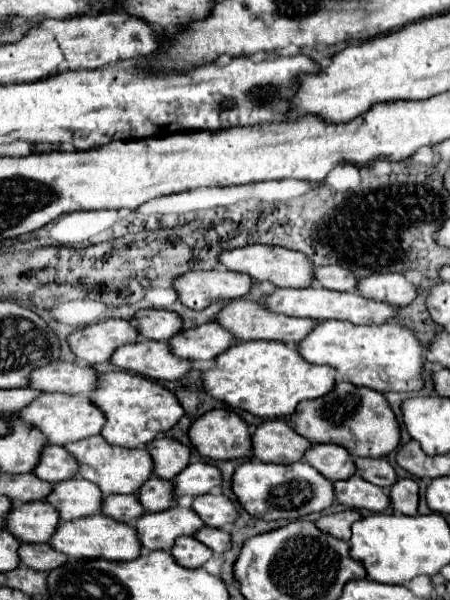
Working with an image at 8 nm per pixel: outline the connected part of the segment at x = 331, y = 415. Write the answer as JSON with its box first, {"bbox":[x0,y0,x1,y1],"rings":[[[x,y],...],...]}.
{"bbox":[289,380,399,458],"rings":[[[337,380],[333,390],[327,392],[323,398],[313,398],[301,402],[297,410],[289,418],[295,432],[305,436],[309,442],[331,442],[345,446],[345,450],[357,456],[371,456],[381,458],[387,456],[399,444],[399,424],[395,420],[393,410],[389,408],[383,394],[371,388],[359,388],[349,382]]]}

